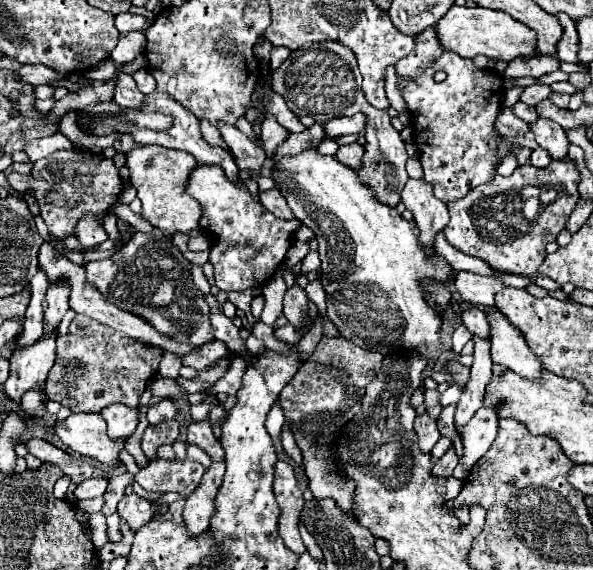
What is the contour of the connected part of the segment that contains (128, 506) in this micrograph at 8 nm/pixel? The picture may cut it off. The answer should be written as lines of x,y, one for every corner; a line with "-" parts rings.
129,494
125,500
119,502
117,512
121,514
121,520
125,520
133,532
137,532
145,522
149,522
157,512
165,510
167,504
153,504
151,500
145,500
137,494

